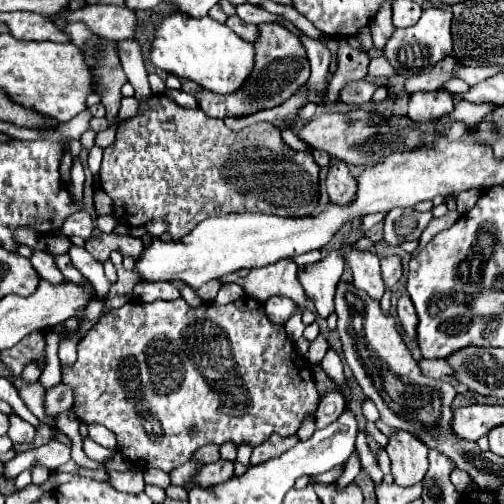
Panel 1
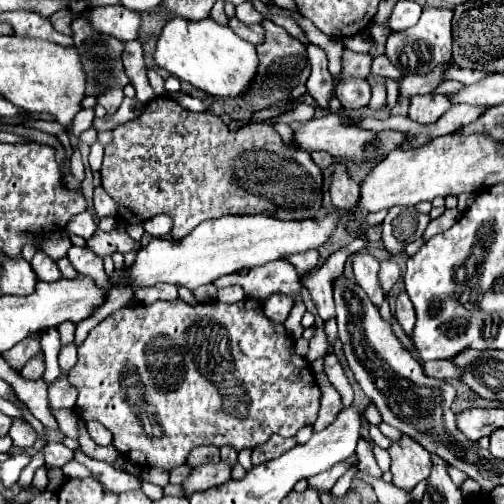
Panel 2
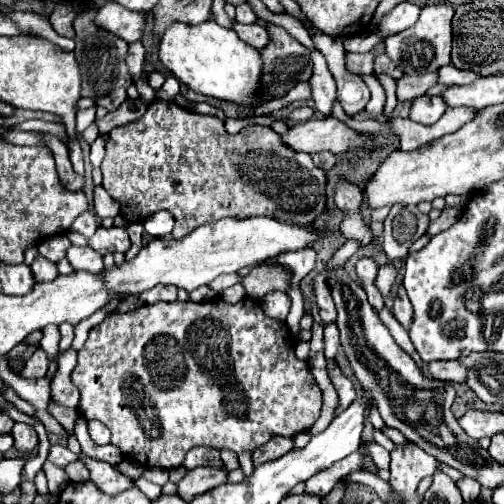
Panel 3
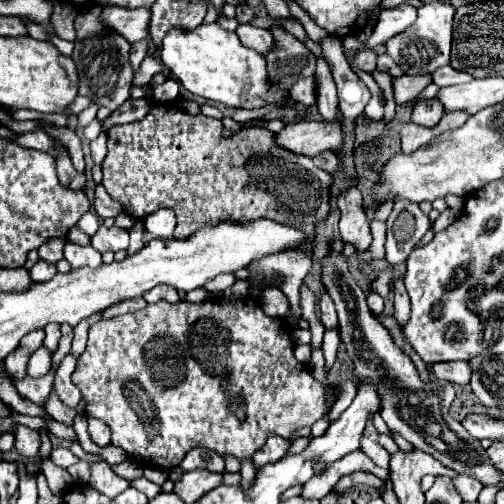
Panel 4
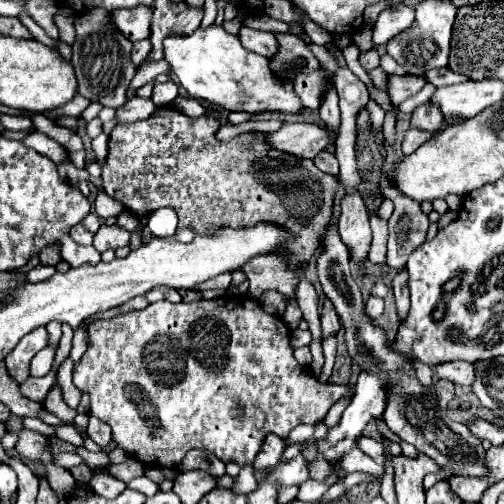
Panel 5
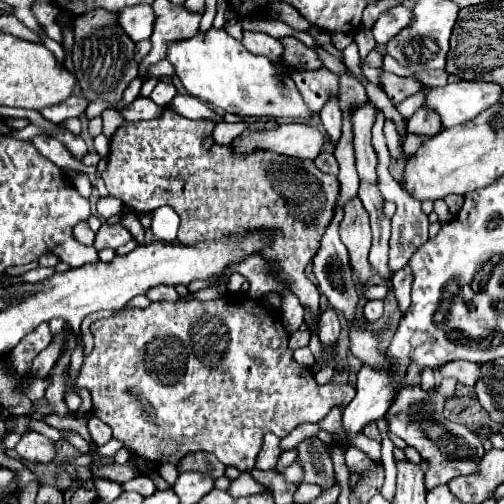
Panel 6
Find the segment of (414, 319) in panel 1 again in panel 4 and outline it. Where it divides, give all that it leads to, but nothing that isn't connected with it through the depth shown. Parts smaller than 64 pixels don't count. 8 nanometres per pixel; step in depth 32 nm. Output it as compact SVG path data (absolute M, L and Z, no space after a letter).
M402 278L394 282L394 318L398 320L398 324L408 324L410 320L410 300L408 300L408 292L404 288Z

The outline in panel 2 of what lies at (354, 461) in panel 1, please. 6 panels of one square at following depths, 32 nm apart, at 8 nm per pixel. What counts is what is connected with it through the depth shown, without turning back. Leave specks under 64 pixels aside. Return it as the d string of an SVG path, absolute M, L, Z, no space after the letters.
M356 464L356 466L350 466L348 472L337 480L332 488L332 494L334 494L334 496L343 496L348 491L356 474L358 474L358 464Z

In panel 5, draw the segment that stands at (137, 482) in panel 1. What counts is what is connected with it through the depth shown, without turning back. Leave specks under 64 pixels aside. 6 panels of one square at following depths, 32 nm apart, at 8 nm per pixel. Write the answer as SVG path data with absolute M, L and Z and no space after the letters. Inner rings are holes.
M52 386L52 390L48 392L48 396L46 396L46 400L44 400L44 408L46 408L50 414L54 414L58 420L64 420L64 422L74 420L74 416L76 416L76 410L68 408L68 406L64 404L64 400L62 400L62 396L60 396L60 390L58 390L56 386ZM96 466L92 468L92 480L90 480L90 488L106 498L116 498L120 492L126 490L126 482L118 480L116 476L110 476L106 472L106 466Z

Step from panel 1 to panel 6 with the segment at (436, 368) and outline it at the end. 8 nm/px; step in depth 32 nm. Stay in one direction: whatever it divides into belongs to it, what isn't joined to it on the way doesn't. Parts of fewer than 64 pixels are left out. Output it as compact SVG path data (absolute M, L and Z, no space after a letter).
M456 360L452 364L444 364L438 370L440 370L442 378L456 378L460 384L466 384L466 386L474 386L476 384L476 376L480 376L478 364L464 362L464 360Z

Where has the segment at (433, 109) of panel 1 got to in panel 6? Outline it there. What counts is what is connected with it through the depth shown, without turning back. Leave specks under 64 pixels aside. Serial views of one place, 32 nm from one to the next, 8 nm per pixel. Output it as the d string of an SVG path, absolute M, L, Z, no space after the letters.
M418 108L414 112L414 116L408 120L408 132L416 132L416 134L424 134L424 136L436 136L436 132L442 130L442 122L438 112L430 110L430 108Z

